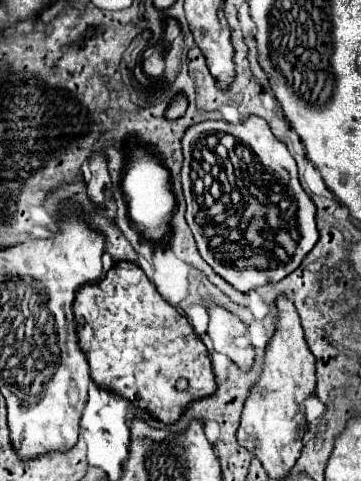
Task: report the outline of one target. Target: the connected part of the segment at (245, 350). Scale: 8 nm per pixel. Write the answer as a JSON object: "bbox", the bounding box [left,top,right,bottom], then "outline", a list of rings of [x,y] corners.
{"bbox":[207,305,255,371],"outline":[[[211,305],[207,311],[209,337],[213,341],[215,351],[227,355],[241,371],[249,371],[255,361],[255,351],[249,341],[247,327],[239,321],[239,317],[235,317],[227,309]]]}

